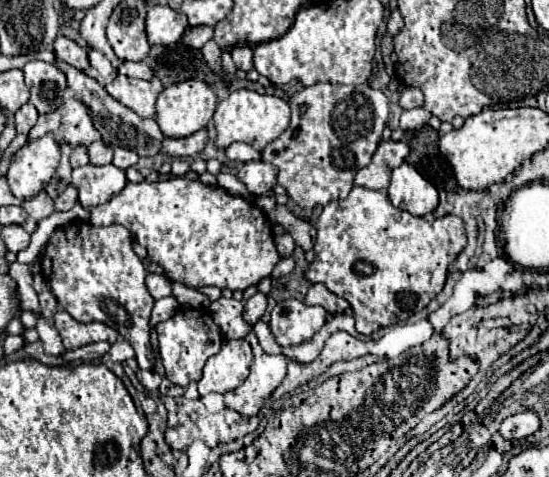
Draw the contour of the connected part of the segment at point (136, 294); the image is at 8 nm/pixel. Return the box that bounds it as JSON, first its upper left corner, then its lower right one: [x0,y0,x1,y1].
[43,223,155,371]

